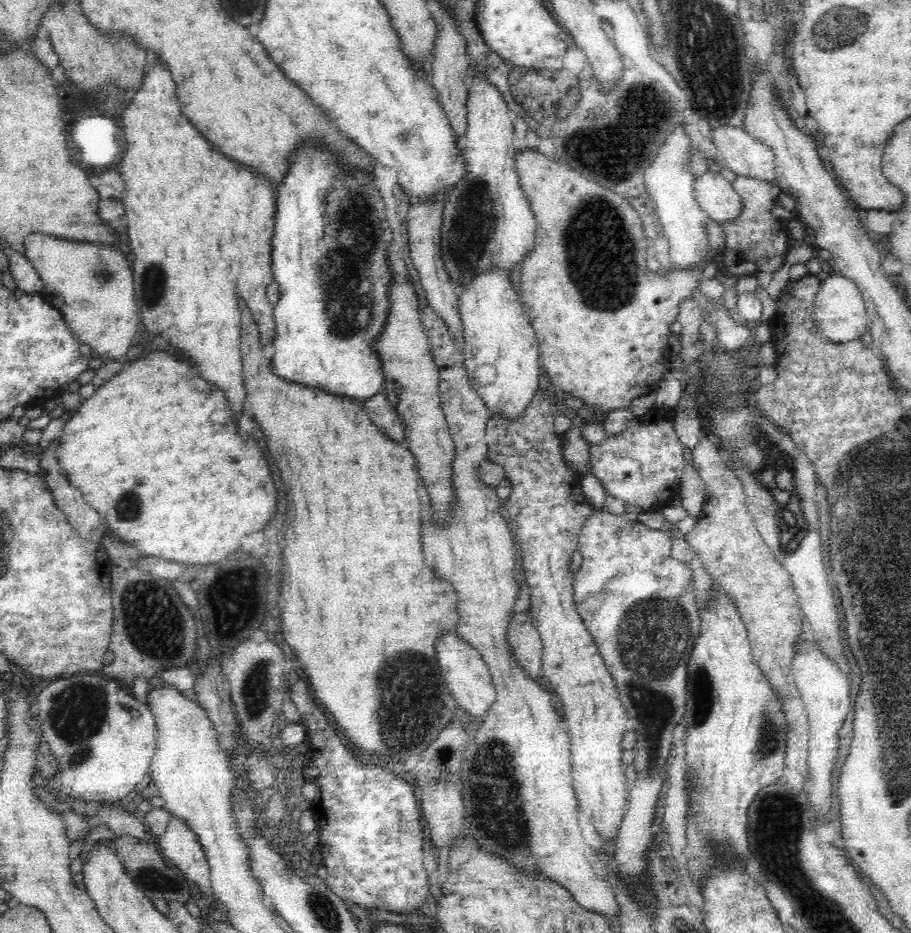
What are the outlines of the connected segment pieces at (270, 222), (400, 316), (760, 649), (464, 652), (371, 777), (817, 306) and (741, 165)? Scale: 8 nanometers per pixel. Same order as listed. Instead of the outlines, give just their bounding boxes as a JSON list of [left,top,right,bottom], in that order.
[[118,54,276,412],[376,272,454,520],[684,435,810,785],[435,630,496,717],[292,694,429,914],[813,272,868,344],[712,122,775,182]]

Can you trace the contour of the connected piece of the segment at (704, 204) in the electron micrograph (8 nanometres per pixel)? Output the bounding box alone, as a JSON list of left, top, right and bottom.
[695,171,744,225]

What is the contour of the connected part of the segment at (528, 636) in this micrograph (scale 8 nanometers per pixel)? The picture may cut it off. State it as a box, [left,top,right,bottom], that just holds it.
[508,612,549,688]

